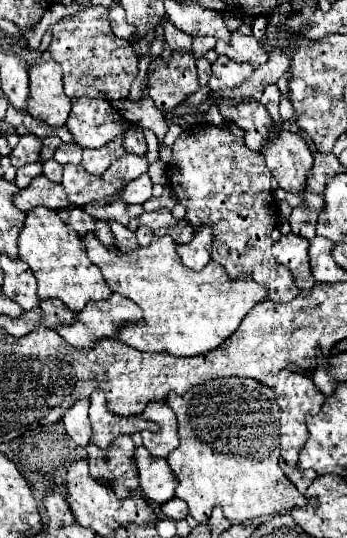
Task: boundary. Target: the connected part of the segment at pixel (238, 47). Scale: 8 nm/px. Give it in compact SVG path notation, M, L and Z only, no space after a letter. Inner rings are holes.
M232 33L232 43L224 45L224 41L218 40L214 51L218 55L226 55L234 61L244 61L250 65L262 65L268 61L268 51L260 45L256 37L246 37L240 33Z

